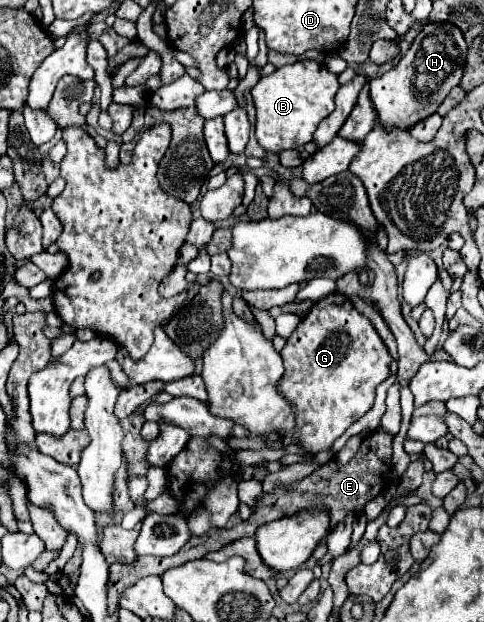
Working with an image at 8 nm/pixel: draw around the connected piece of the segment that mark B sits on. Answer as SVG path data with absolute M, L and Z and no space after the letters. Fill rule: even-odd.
M301 60L283 68L277 68L273 74L263 76L259 84L251 90L257 122L255 122L255 136L265 150L283 152L295 150L313 140L313 132L317 124L327 118L335 108L335 94L341 88L337 74L329 72L325 64L315 60Z

